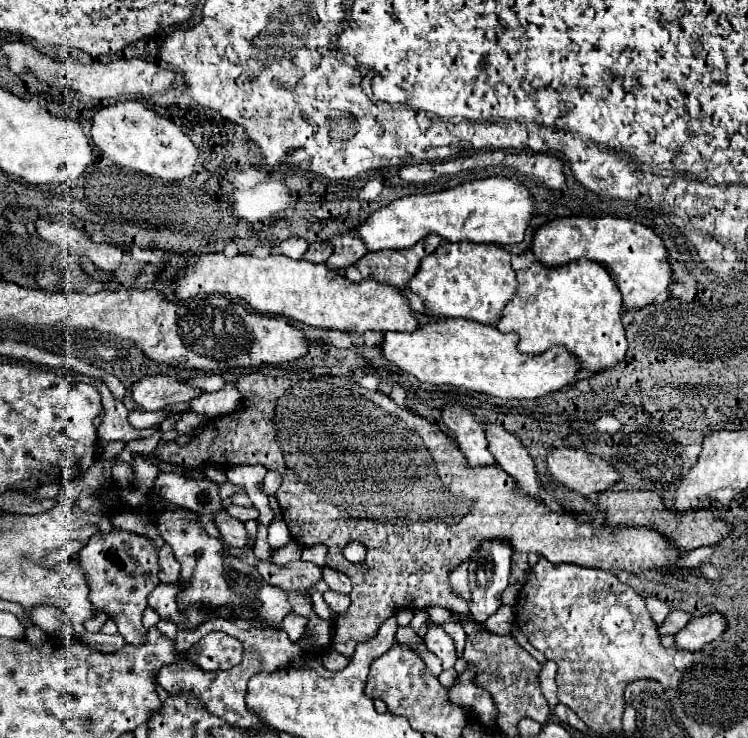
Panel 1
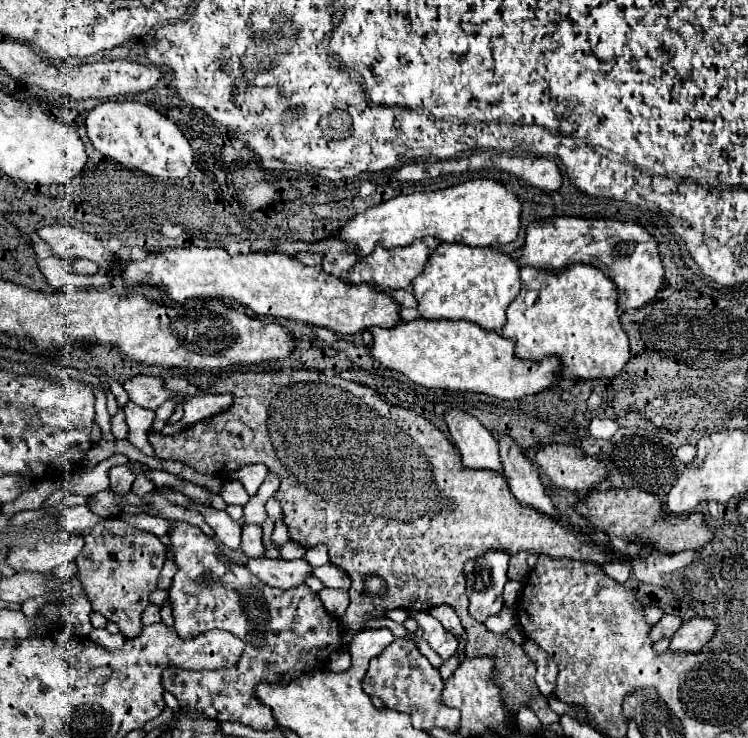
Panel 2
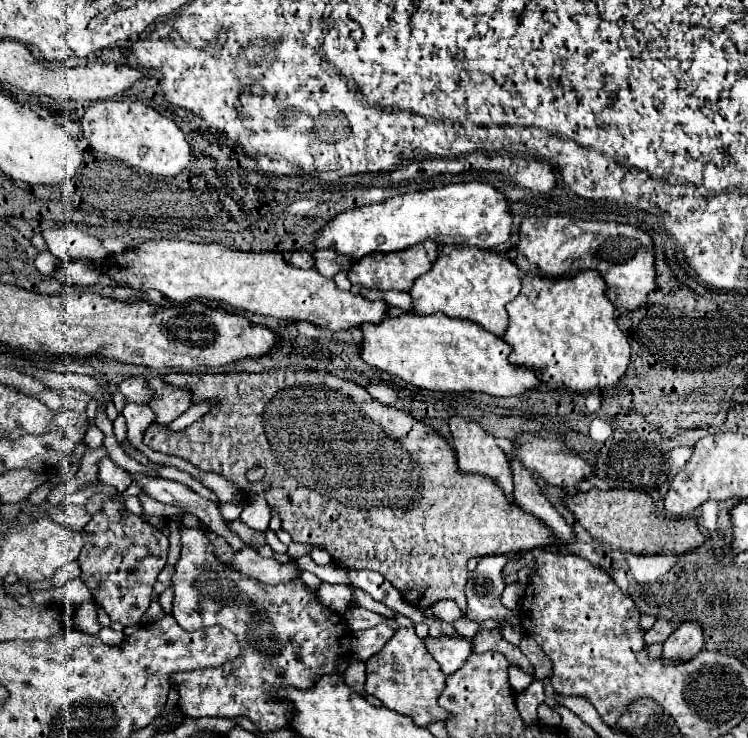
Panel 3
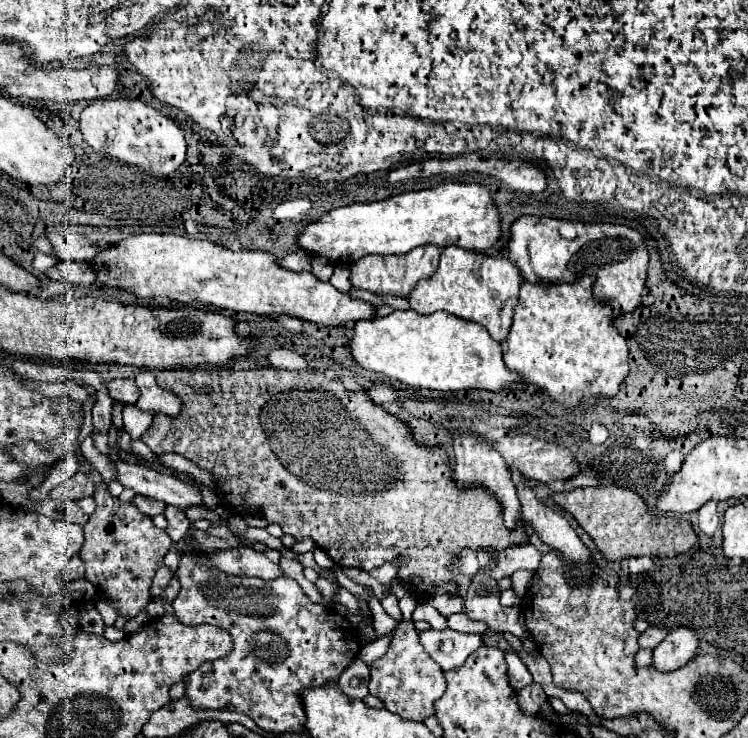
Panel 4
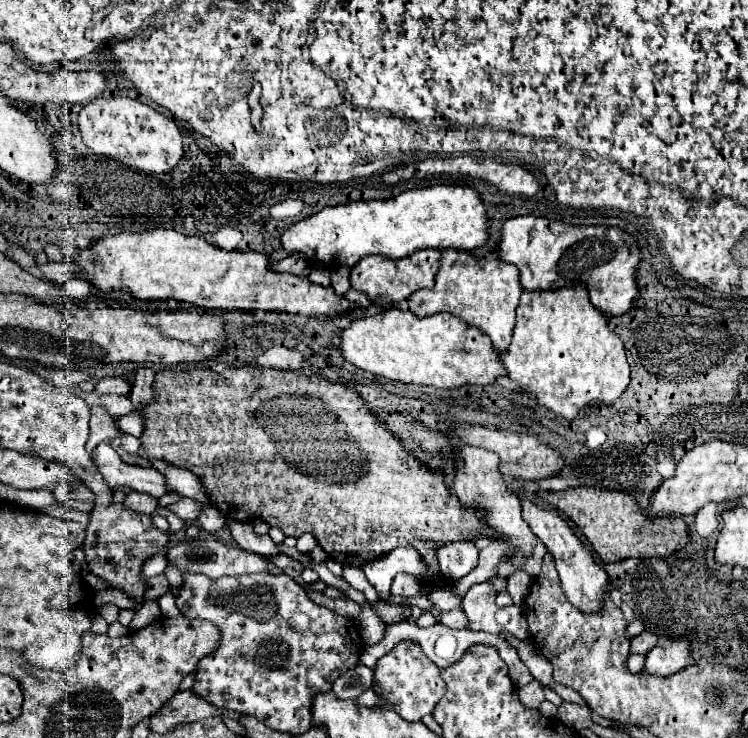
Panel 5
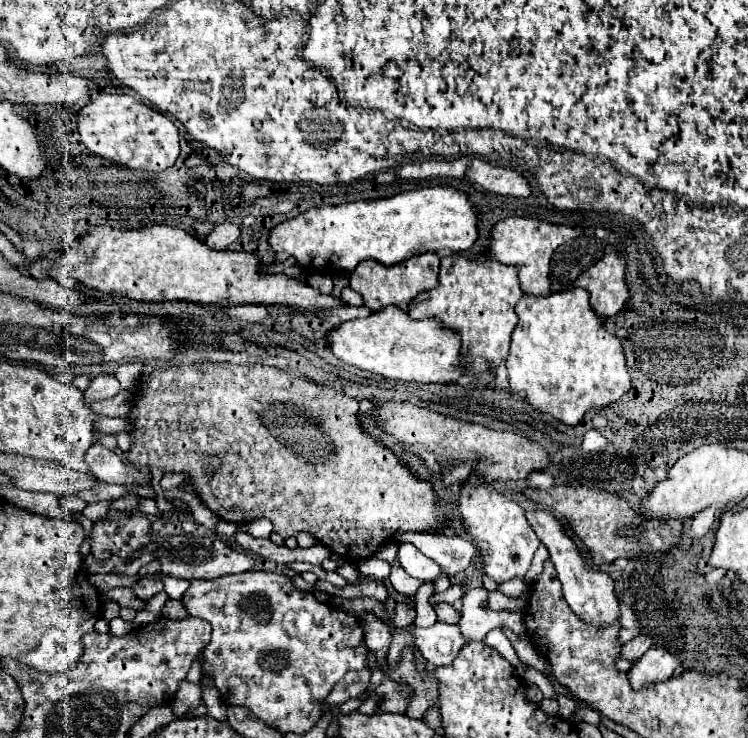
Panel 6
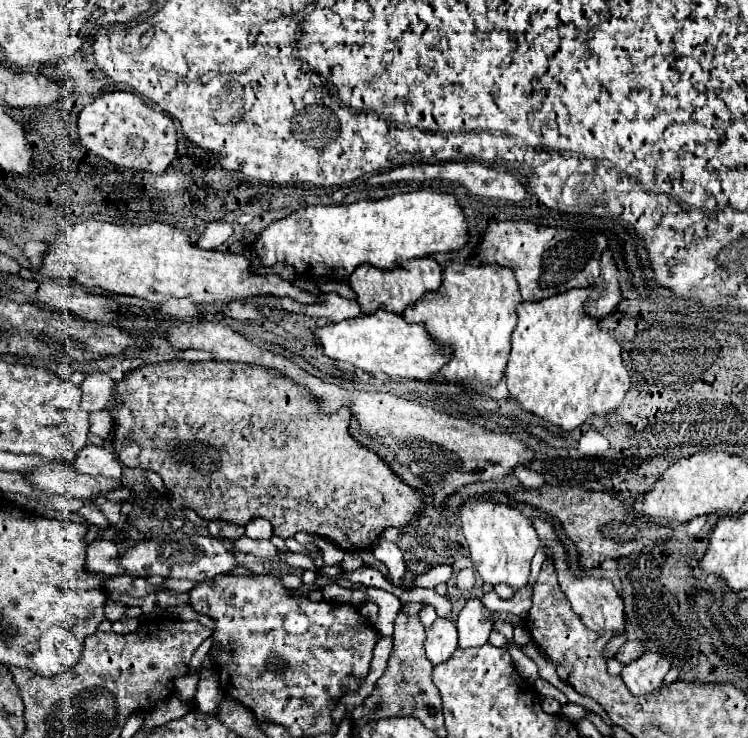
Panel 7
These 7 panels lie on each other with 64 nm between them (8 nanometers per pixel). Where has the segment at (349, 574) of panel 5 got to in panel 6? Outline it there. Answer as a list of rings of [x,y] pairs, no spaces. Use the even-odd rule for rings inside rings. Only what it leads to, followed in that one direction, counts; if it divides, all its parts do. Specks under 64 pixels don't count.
[[[345,563],[342,566],[338,567],[336,573],[341,575],[344,579],[347,580],[348,584],[356,585],[359,584],[358,575],[359,571],[356,566],[352,564]]]

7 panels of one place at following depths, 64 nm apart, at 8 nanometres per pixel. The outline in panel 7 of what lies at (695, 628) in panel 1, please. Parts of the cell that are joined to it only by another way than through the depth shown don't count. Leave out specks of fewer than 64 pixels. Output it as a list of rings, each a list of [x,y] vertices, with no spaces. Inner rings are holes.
[[[646,652],[642,658],[622,668],[620,678],[628,686],[630,694],[646,696],[662,686],[664,676],[670,670],[670,662],[656,652]]]

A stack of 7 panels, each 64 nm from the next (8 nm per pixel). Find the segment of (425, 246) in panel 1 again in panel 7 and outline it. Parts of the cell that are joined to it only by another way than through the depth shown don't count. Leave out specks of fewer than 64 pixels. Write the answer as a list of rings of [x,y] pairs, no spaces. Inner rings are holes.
[[[430,256],[428,258],[416,258],[416,260],[406,262],[404,266],[398,266],[394,270],[378,270],[370,264],[362,264],[352,272],[352,276],[348,278],[348,284],[356,292],[356,296],[358,296],[356,300],[358,300],[364,314],[372,314],[378,308],[386,308],[388,312],[402,314],[404,308],[418,302],[426,292],[434,292],[440,288],[442,268]]]

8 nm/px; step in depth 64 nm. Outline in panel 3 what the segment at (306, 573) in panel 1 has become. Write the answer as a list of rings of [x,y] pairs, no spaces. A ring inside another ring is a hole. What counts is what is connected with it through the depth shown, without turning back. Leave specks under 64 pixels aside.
[[[244,546],[238,550],[230,562],[230,570],[236,570],[244,576],[256,578],[264,584],[280,584],[280,582],[290,582],[296,576],[296,562],[290,560],[288,564],[280,564],[274,558],[262,558],[258,550]]]

